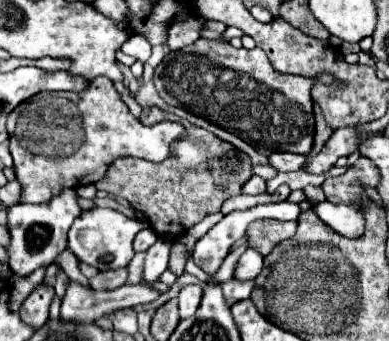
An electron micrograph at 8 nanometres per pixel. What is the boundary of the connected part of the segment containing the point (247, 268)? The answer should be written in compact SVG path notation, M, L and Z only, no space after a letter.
M248 248L248 250L240 256L240 260L238 260L234 278L236 278L236 280L256 278L258 272L262 270L262 262L264 262L264 256L262 256L256 248Z

